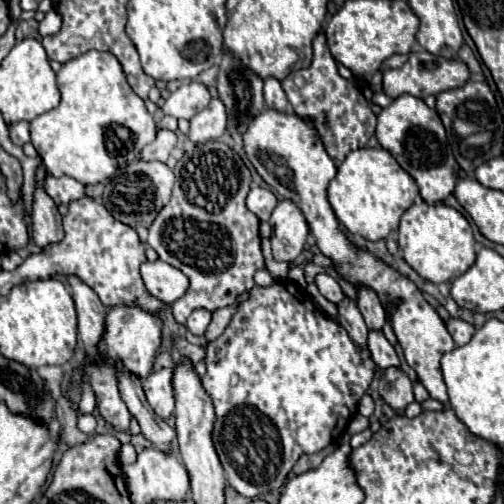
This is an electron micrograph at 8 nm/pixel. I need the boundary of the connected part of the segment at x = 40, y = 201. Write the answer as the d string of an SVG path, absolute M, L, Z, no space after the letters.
M38 170L36 174L36 192L34 192L34 208L32 208L32 238L36 246L42 250L64 240L62 216L58 212L58 206L40 188L44 174L46 174L44 170Z

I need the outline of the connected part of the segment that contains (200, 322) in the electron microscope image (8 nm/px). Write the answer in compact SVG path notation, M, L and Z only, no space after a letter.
M194 310L190 316L188 316L186 327L192 332L192 334L196 334L196 336L202 336L204 332L206 332L206 328L208 328L208 324L212 322L212 314L208 312L208 310Z

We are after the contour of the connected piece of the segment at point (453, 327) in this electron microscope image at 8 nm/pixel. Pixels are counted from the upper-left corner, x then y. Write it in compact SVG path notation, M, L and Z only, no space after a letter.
M450 318L450 320L446 322L446 326L448 326L448 332L450 332L450 336L454 338L456 346L468 344L470 338L472 338L472 334L474 334L474 326L468 324L468 322L464 322L464 320Z

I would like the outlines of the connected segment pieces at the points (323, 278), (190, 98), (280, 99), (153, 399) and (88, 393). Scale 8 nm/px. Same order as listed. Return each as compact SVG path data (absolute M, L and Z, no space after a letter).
M318 274L316 276L316 286L318 286L320 294L326 300L330 300L332 304L336 304L336 306L346 298L344 292L342 292L342 288L340 288L340 284L330 274Z
M188 82L170 94L170 98L162 106L162 112L174 118L190 120L198 110L204 110L208 104L210 104L210 94L206 86L198 82Z
M276 78L264 80L264 100L268 108L278 110L278 112L288 112L288 98Z
M164 368L152 372L146 380L142 380L146 400L162 420L168 420L176 408L172 378L174 378L174 368Z
M82 386L82 398L80 398L80 414L92 414L94 412L94 392L90 390L90 386Z

